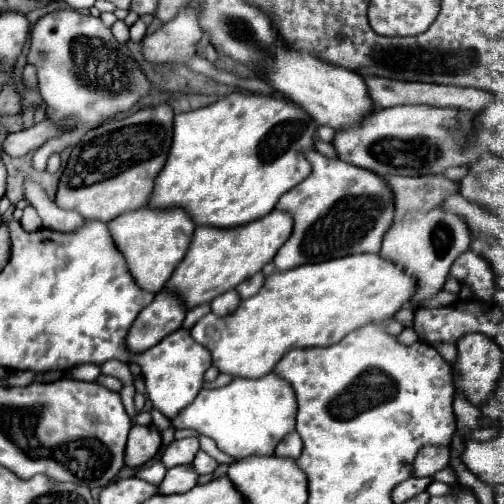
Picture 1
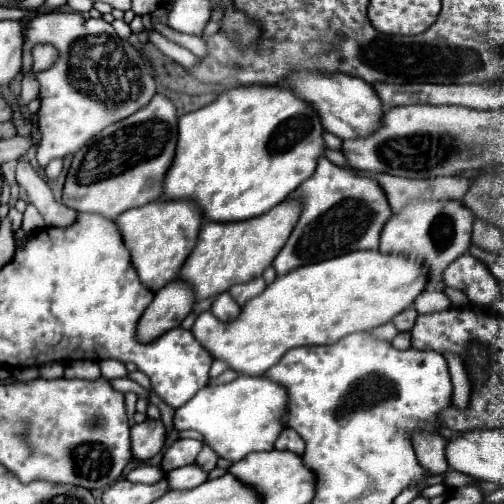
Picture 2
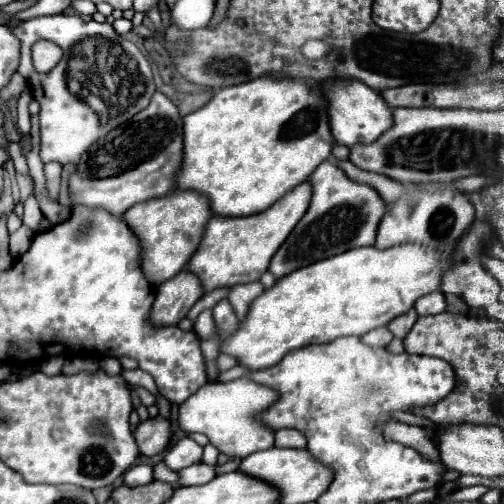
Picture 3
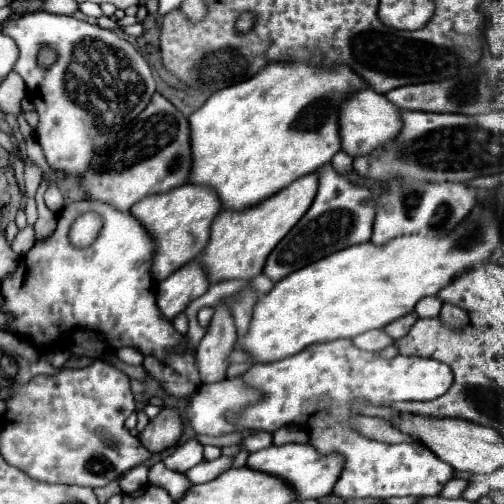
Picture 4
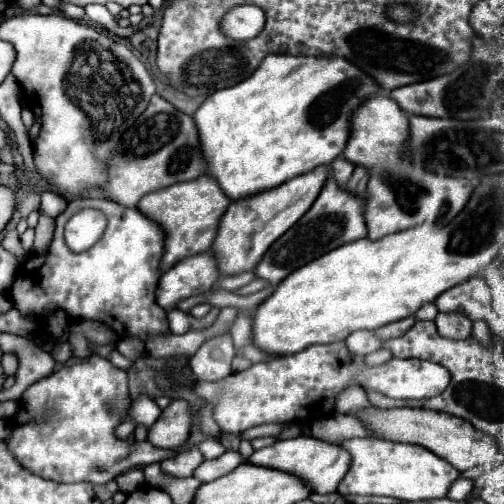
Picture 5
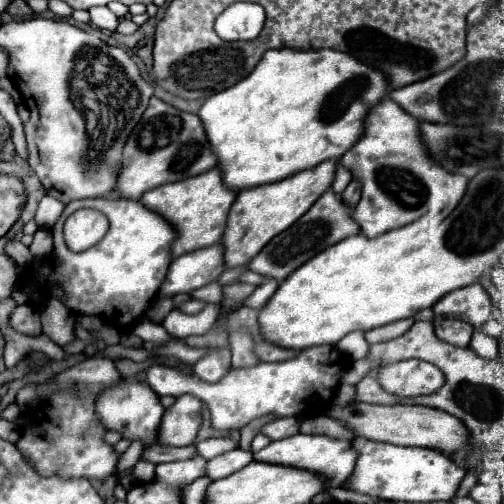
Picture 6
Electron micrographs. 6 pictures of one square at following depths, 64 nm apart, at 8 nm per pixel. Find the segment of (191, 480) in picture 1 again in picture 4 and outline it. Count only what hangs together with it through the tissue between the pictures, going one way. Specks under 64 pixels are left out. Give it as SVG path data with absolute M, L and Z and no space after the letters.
M220 456L220 458L212 460L212 462L206 462L206 460L204 460L204 462L196 464L194 468L190 468L190 472L186 472L186 476L188 476L194 484L210 482L210 480L218 478L222 472L230 470L230 468L232 468L232 462L234 462L234 458L230 458L230 456Z

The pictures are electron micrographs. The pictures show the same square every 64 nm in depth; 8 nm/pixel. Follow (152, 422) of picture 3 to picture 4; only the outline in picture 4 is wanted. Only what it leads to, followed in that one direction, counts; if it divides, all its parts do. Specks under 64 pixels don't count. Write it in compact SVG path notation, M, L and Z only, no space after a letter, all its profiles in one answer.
M162 408L160 414L148 422L140 440L150 452L162 452L180 440L182 430L184 422L180 412L176 408Z

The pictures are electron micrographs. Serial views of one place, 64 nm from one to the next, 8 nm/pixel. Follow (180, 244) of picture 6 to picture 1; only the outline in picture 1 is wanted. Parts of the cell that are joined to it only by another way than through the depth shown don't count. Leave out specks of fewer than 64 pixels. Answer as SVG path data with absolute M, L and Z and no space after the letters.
M148 206L120 214L108 226L114 236L114 242L118 244L118 250L126 256L128 268L136 278L138 286L154 294L166 286L174 268L186 256L186 250L192 242L192 234L196 228L194 220L184 208L162 210L162 208L148 208Z

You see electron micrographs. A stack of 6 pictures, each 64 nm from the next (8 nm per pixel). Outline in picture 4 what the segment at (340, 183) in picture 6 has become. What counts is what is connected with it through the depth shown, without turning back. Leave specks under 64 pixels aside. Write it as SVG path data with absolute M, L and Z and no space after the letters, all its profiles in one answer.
M340 150L334 155L331 163L338 173L346 175L352 170L353 158L343 150Z

